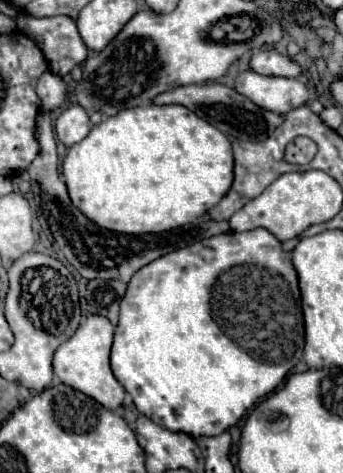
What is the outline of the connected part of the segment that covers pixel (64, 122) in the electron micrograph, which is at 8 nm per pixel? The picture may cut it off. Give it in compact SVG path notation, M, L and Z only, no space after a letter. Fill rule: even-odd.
M77 103L69 105L55 121L55 133L57 133L57 139L65 145L65 147L71 147L75 143L79 143L89 131L91 131L91 121L85 113L83 107L79 107Z

